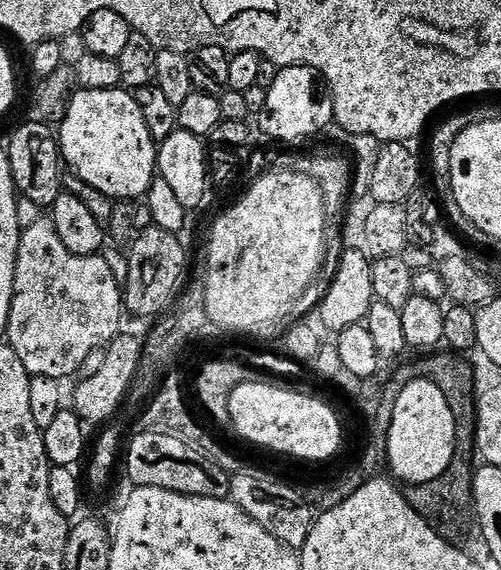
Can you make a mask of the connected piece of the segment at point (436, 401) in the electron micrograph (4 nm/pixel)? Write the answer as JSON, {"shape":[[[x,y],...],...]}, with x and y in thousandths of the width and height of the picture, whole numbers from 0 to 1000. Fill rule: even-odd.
{"shape":[[[832,660],[794,693],[770,775],[770,814],[788,819],[798,837],[830,837],[830,844],[846,844],[846,837],[862,837],[878,830],[878,823],[904,814],[908,802],[902,800],[914,793],[908,760],[910,737],[890,707],[890,693],[882,693],[864,668]]]}

